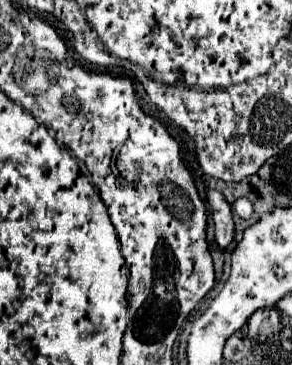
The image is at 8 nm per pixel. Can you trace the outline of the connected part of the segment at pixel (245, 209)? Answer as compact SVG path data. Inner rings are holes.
M239 198L235 204L233 204L233 212L243 218L243 220L249 220L253 216L253 204L247 200L247 198Z

